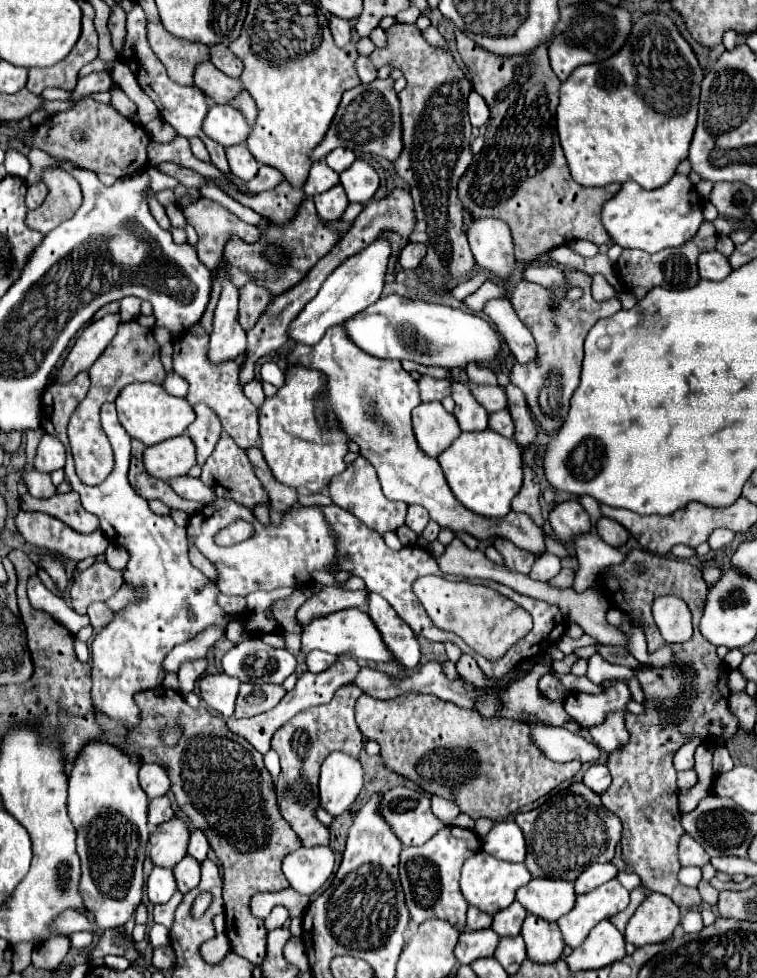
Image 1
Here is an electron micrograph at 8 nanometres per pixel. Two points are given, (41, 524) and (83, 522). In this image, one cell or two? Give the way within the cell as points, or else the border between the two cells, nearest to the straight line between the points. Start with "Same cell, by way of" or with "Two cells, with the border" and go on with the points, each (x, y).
Two cells, with the border (21, 510), (42, 511), (56, 517), (59, 521), (62, 521), (65, 525), (79, 533), (93, 533), (100, 527)

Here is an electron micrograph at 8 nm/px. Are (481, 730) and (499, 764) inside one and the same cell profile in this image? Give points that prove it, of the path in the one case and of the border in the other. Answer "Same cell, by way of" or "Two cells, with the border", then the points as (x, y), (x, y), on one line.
Same cell, by way of (483, 751)

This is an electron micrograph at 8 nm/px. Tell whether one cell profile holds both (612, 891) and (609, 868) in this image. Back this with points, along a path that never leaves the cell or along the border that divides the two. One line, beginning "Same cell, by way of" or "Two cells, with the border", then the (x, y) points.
Two cells, with the border (576, 896), (584, 895), (585, 893), (590, 893), (591, 891), (598, 889), (601, 885), (607, 883), (607, 881), (611, 881), (611, 879), (616, 878)

